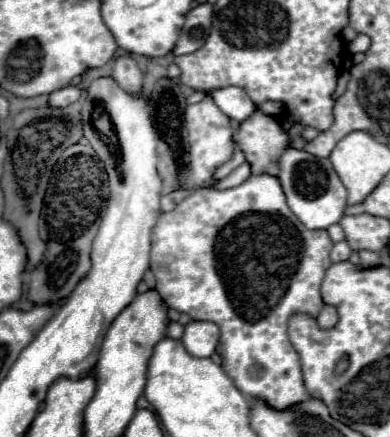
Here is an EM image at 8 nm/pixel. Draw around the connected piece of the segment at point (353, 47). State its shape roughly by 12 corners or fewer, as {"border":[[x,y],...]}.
{"border":[[363,33],[349,43],[351,55],[365,53],[371,39]]}

